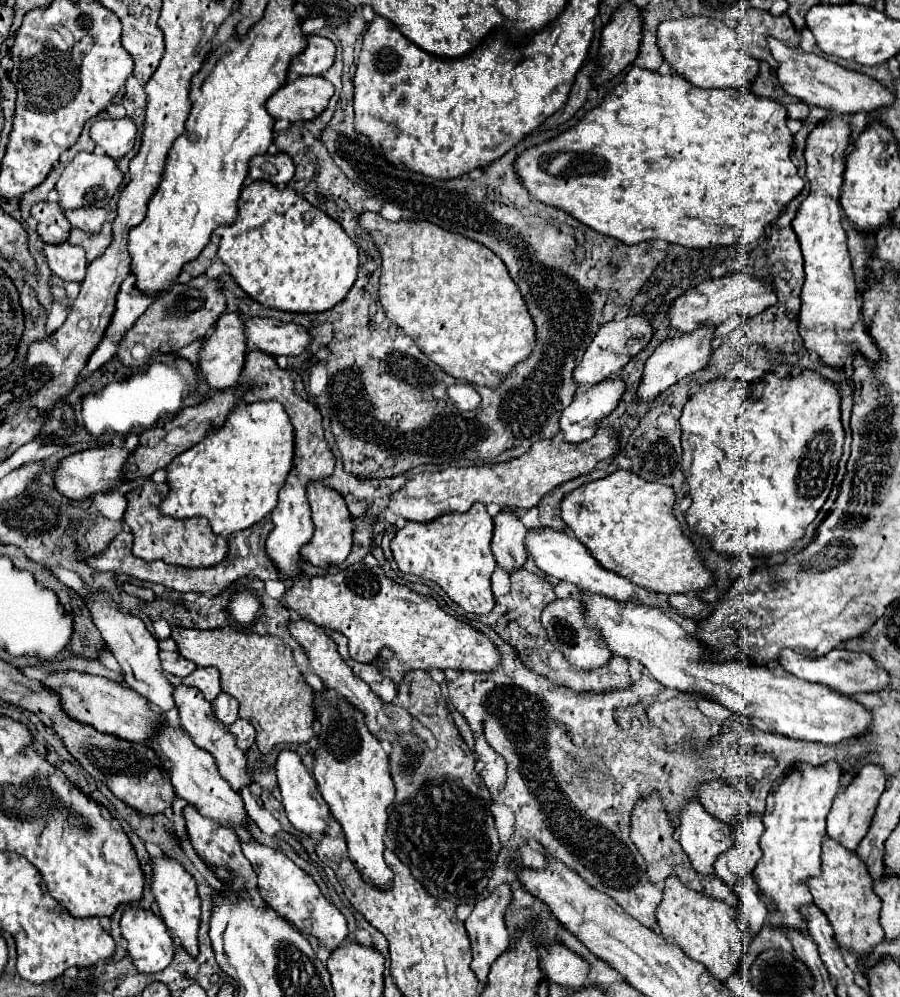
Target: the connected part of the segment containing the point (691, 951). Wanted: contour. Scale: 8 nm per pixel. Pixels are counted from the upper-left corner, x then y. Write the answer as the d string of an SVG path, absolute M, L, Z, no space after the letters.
M668 877L664 883L664 897L656 909L656 919L662 935L674 939L690 959L706 965L718 981L726 981L736 971L750 941L750 937L738 929L736 909L728 909L728 905L720 905L720 901L708 901L708 897L700 897L700 893L690 893L676 877Z

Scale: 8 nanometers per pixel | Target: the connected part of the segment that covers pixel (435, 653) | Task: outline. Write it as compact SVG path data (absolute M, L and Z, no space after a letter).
M354 563L340 573L300 577L286 589L282 607L308 617L318 627L342 631L348 637L350 657L360 663L372 663L382 649L390 649L394 658L380 666L383 675L397 685L408 669L460 669L488 671L498 665L498 649L488 637L476 633L468 623L444 613L436 599L418 595L404 585L388 579L378 565Z

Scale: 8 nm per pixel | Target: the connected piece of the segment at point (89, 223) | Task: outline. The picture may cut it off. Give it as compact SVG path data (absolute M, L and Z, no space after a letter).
M86 207L86 209L68 209L68 211L64 211L64 215L72 227L84 229L88 233L98 233L98 229L106 221L108 213L106 213L106 209Z

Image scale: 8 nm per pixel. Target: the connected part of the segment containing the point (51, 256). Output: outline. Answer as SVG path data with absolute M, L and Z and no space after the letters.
M60 243L60 245L44 245L46 261L54 275L64 281L84 281L88 261L84 257L84 249L78 245Z

